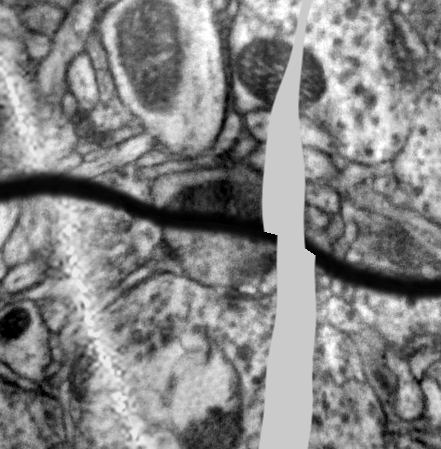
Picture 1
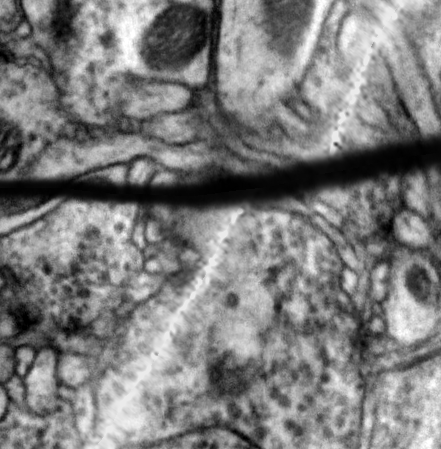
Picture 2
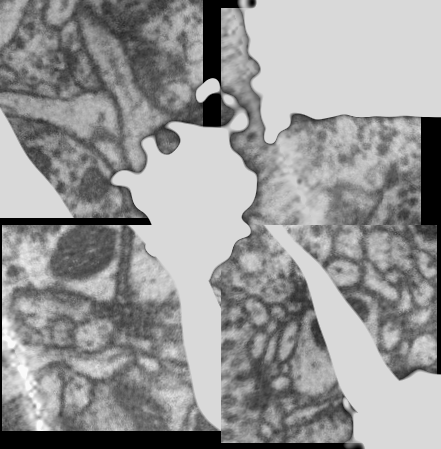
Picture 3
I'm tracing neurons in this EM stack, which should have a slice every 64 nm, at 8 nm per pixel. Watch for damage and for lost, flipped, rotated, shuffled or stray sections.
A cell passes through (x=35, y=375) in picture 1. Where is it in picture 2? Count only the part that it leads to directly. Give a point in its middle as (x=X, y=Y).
(x=411, y=314)

